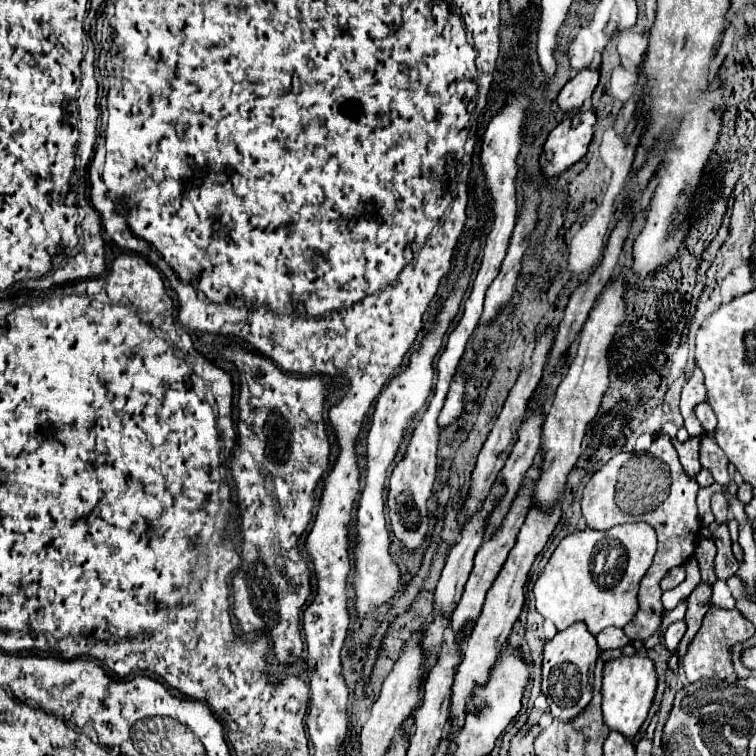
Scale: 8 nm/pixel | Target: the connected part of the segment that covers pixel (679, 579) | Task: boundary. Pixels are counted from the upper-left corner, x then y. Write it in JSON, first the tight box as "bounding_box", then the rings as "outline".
{"bounding_box":[660,566,686,591],"outline":[[[677,566],[677,568],[671,569],[668,574],[661,580],[660,587],[663,591],[667,591],[675,588],[681,584],[686,577],[686,572],[684,566]]]}

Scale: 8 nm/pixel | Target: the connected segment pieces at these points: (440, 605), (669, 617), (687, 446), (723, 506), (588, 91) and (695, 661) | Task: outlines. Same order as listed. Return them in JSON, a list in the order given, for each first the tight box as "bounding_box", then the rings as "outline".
[{"bounding_box":[423,476,505,672],"outline":[[[497,476],[497,480],[493,482],[493,486],[491,486],[487,498],[481,502],[481,508],[465,522],[465,526],[463,526],[463,530],[461,530],[461,534],[459,534],[455,546],[453,546],[451,552],[449,552],[447,564],[445,564],[445,568],[443,568],[443,572],[441,572],[441,578],[439,578],[439,584],[437,584],[437,590],[435,590],[433,622],[427,626],[425,638],[423,638],[423,646],[425,646],[425,650],[427,650],[427,664],[425,664],[427,672],[429,672],[429,668],[437,662],[437,652],[439,652],[439,648],[441,648],[441,644],[443,644],[443,632],[445,632],[447,624],[451,622],[453,608],[457,606],[457,600],[461,598],[461,588],[465,586],[465,580],[469,578],[469,572],[471,572],[471,566],[473,566],[473,556],[475,556],[475,552],[479,550],[479,546],[483,544],[483,534],[485,534],[485,528],[487,528],[487,518],[491,516],[491,512],[495,510],[495,506],[497,506],[499,500],[503,498],[503,494],[505,494],[505,484],[503,484],[501,476]]]},{"bounding_box":[661,601,687,641],"outline":[[[683,601],[675,609],[671,611],[665,611],[661,624],[662,629],[661,641],[663,640],[663,633],[671,623],[684,619],[686,609],[687,609],[686,601]]]},{"bounding_box":[675,434,705,475],"outline":[[[701,434],[701,436],[691,436],[689,440],[675,444],[675,446],[677,446],[677,452],[679,452],[679,460],[687,475],[688,472],[699,472],[701,470],[699,449],[703,436],[705,436],[705,434]]]},{"bounding_box":[711,492,729,522],"outline":[[[717,492],[717,494],[713,494],[713,496],[711,496],[711,510],[713,510],[713,516],[715,516],[715,520],[727,522],[729,504],[727,504],[727,498],[725,498],[725,494]]]},{"bounding_box":[557,66,599,112],"outline":[[[599,66],[583,68],[575,78],[571,78],[561,90],[557,102],[561,110],[571,112],[573,108],[581,108],[585,100],[591,98],[595,86],[599,82]]]},{"bounding_box":[683,606,753,682],"outline":[[[711,606],[709,612],[703,618],[703,624],[691,644],[687,646],[687,654],[683,658],[683,670],[687,674],[689,682],[697,682],[701,678],[719,678],[725,680],[733,674],[733,662],[731,662],[731,648],[747,638],[753,636],[753,624],[737,610],[725,610]]]}]

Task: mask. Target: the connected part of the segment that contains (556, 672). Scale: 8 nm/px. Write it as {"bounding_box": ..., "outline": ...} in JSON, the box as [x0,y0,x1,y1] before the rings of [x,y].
{"bounding_box":[541,622,599,722],"outline":[[[577,622],[569,626],[567,630],[559,632],[553,640],[545,644],[543,650],[543,684],[541,692],[547,696],[547,704],[551,710],[551,716],[561,722],[571,722],[577,714],[585,710],[585,706],[591,702],[591,670],[595,668],[599,646],[593,634],[585,628],[585,624]]]}

